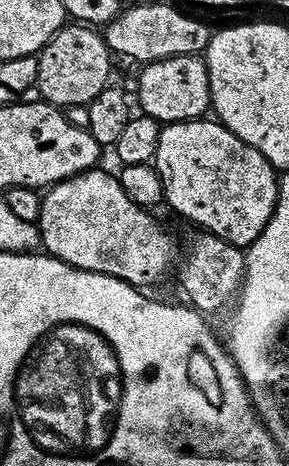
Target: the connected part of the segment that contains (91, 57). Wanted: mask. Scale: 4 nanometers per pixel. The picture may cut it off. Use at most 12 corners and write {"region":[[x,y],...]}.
{"region":[[65,23],[36,57],[50,105],[86,107],[113,54],[91,24]]}

